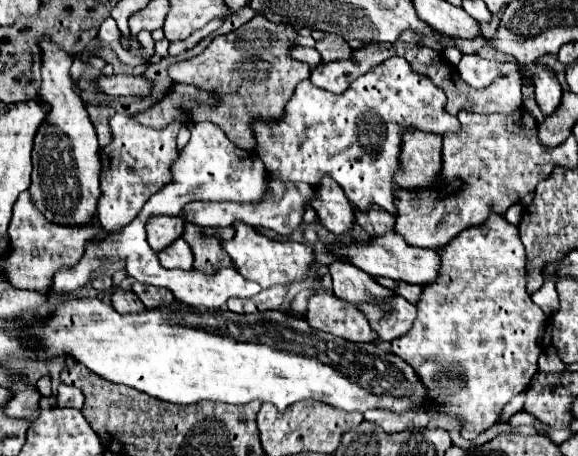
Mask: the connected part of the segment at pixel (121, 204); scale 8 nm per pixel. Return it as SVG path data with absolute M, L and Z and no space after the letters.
M117 112L109 120L109 128L111 128L113 140L111 140L111 144L101 148L101 152L99 152L101 154L101 166L103 166L103 170L101 170L101 190L103 190L103 196L99 198L97 220L99 220L99 224L105 230L119 230L127 222L131 222L131 218L135 218L135 214L143 208L143 202L145 202L145 198L151 196L151 192L159 192L163 186L167 186L171 182L171 166L179 158L177 132L181 130L181 122L175 120L175 122L167 124L165 128L155 130L155 128L141 126L129 114Z

